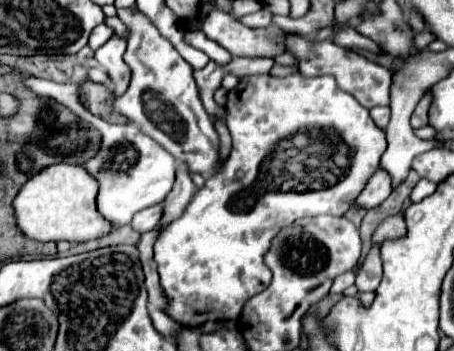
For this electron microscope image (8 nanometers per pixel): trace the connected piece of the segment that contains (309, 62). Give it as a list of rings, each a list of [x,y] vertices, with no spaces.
[[[289,33],[285,37],[285,47],[289,55],[295,55],[301,67],[301,75],[307,77],[319,77],[319,75],[333,75],[339,83],[339,87],[347,93],[351,93],[365,109],[371,109],[375,105],[389,105],[389,87],[391,87],[391,75],[385,67],[379,67],[377,63],[371,63],[363,59],[361,55],[347,51],[331,41],[311,41],[303,35]]]

